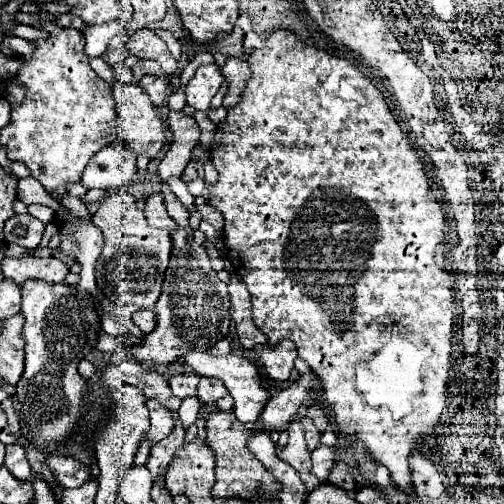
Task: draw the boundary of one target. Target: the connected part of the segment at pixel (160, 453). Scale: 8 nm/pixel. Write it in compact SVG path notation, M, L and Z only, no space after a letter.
M177 421L175 427L171 429L171 433L163 441L159 441L151 447L151 455L149 455L149 461L145 467L151 471L153 477L159 477L167 471L169 463L173 461L175 451L183 445L183 437L185 437L185 431L181 427L181 421Z

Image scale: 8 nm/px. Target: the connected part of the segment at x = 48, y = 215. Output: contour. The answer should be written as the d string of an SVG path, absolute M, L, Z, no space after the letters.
M29 205L27 207L29 209L29 215L33 215L33 217L37 217L37 219L41 219L41 221L45 221L45 223L49 223L49 221L53 221L55 219L54 211L45 205Z

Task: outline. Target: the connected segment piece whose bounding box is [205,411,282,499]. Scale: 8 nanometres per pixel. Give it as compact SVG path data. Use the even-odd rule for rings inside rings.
M215 411L207 417L207 445L215 455L215 485L211 495L213 497L235 497L235 499L251 499L253 493L259 489L259 497L263 495L269 499L279 499L282 485L263 464L255 459L255 455L247 449L247 435L251 431L259 431L261 427L255 425L243 425L233 417L231 411Z

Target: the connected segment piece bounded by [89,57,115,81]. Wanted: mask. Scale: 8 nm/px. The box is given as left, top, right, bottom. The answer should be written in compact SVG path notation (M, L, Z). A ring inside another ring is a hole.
M91 57L89 61L91 61L93 71L95 71L99 77L103 77L105 81L115 81L115 77L113 77L113 67L107 65L107 63L103 61L103 57Z

